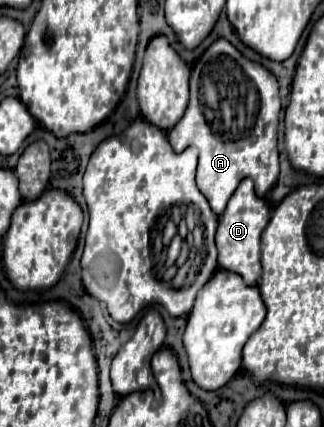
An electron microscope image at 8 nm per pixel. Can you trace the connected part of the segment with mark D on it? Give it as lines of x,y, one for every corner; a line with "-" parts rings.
244,178
232,198
228,200
226,210
218,218
218,230
216,230
216,246
218,246
218,264
226,270
232,270
244,278
248,286
256,286
258,278
262,274
260,264
260,234
266,228
270,220
270,202
256,194
254,182
250,178

